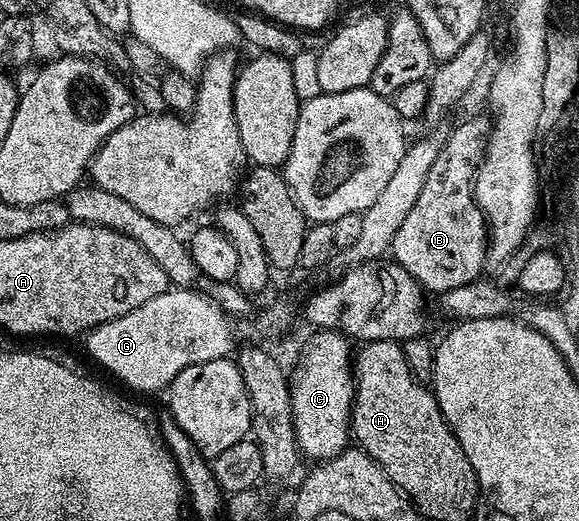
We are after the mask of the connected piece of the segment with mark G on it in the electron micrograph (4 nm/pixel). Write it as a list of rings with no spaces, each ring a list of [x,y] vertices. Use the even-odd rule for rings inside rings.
[[[171,287],[156,295],[156,299],[140,303],[136,311],[128,311],[120,319],[91,329],[84,341],[91,359],[103,365],[112,376],[119,377],[128,388],[154,393],[169,387],[184,367],[230,357],[236,349],[233,323],[229,313],[197,289]]]

